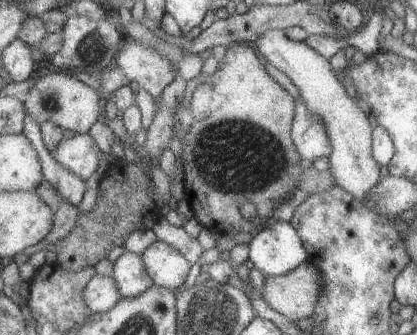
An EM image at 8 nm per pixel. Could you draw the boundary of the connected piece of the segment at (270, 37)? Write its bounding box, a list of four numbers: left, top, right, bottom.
[251,30,381,203]

